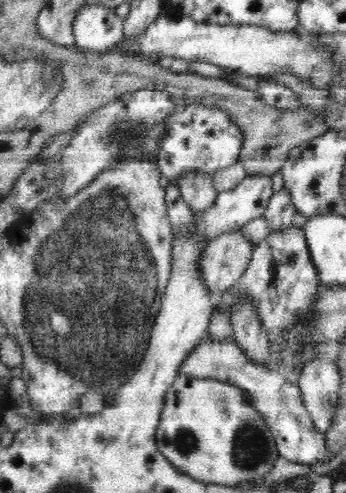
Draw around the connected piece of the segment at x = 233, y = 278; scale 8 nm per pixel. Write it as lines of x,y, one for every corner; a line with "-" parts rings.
240,229
222,232
208,241
202,249
198,270
214,299
221,293
232,292
250,265
253,248

